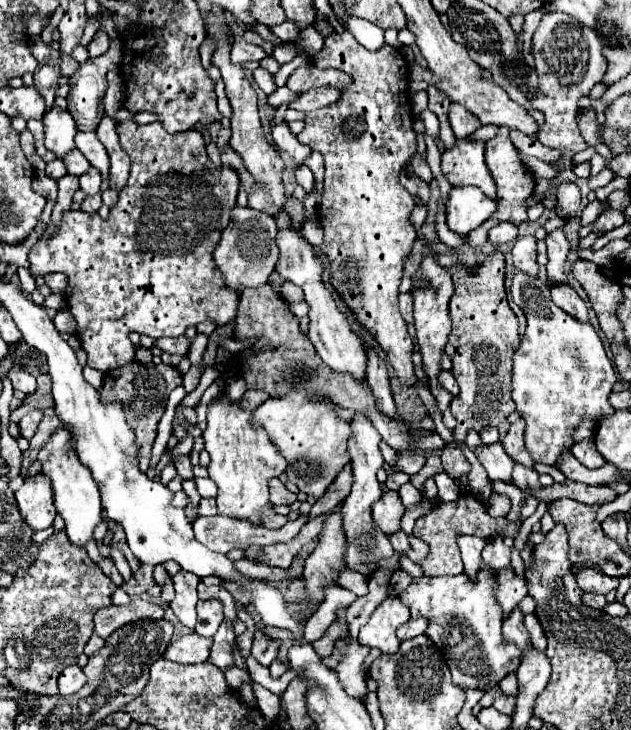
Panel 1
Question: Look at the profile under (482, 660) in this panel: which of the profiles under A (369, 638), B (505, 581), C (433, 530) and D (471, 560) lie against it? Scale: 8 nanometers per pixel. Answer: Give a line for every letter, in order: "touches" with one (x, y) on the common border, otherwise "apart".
A: touches (405, 605)
B: touches (496, 599)
C: touches (444, 575)
D: touches (476, 575)

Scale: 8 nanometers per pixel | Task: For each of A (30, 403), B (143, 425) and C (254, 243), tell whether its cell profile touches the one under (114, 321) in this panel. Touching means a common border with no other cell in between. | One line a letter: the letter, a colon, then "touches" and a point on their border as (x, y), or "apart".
A: apart
B: touches (119, 366)
C: touches (216, 247)

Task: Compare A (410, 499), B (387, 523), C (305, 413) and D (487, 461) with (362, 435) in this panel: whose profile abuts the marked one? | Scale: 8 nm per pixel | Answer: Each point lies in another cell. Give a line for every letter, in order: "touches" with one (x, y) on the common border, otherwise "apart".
A: apart
B: touches (373, 520)
C: touches (347, 442)
D: apart

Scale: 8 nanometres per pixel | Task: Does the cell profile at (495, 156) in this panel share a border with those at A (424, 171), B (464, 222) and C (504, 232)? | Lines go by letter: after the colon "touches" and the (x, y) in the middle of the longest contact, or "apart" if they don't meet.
A: apart
B: touches (484, 221)
C: touches (498, 224)

